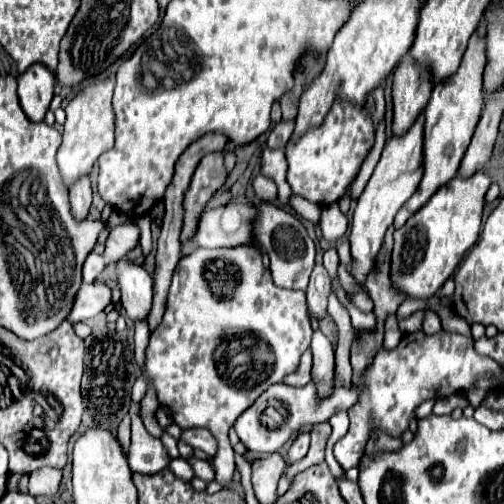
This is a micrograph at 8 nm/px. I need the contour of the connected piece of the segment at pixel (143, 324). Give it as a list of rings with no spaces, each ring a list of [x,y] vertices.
[[[139,321],[139,323],[135,323],[135,359],[137,359],[137,365],[139,365],[141,371],[145,367],[143,363],[145,363],[147,343],[149,343],[149,327],[147,327],[147,321]]]

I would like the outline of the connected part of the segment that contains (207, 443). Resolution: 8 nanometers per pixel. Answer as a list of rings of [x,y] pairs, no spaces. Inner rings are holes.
[[[185,429],[183,437],[185,443],[189,443],[193,449],[205,451],[209,457],[217,455],[217,441],[207,429]]]

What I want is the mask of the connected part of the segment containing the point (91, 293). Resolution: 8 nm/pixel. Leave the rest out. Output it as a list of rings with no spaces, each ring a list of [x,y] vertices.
[[[83,283],[77,293],[77,301],[73,303],[73,309],[69,313],[69,321],[79,323],[91,319],[111,303],[111,289],[105,283]]]

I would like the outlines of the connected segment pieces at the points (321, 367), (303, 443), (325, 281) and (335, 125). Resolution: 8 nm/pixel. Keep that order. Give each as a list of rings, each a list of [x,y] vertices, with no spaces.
[[[315,331],[311,340],[311,351],[313,351],[313,377],[323,379],[325,383],[333,385],[333,367],[335,367],[335,355],[329,339]]]
[[[307,433],[297,437],[297,441],[295,441],[295,443],[291,445],[291,449],[289,449],[289,461],[291,461],[291,463],[295,463],[295,461],[299,461],[299,459],[303,459],[303,457],[307,455],[309,441],[311,441],[311,437],[309,437]]]
[[[315,265],[307,287],[307,311],[321,321],[327,315],[327,297],[331,293],[331,279],[323,265]]]
[[[335,99],[331,111],[319,127],[307,129],[307,133],[287,143],[287,183],[295,195],[301,195],[321,207],[337,203],[355,181],[361,163],[373,149],[373,143],[375,127],[367,111],[347,99]]]

